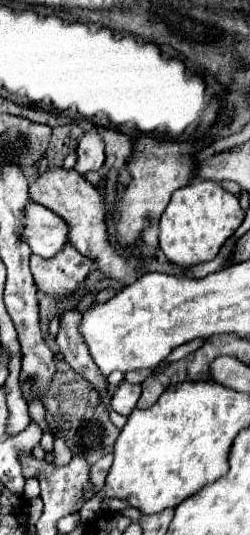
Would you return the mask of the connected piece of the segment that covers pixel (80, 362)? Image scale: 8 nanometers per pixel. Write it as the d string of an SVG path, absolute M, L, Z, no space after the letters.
M75 309L65 311L59 317L59 333L57 333L55 341L57 341L59 351L63 353L65 361L71 365L71 369L75 373L79 373L85 381L89 381L97 393L107 391L107 385L109 385L107 377L103 377L101 371L97 369L97 365L93 363L93 359L87 351L87 345L77 329L79 319L81 319L79 311L75 311Z

